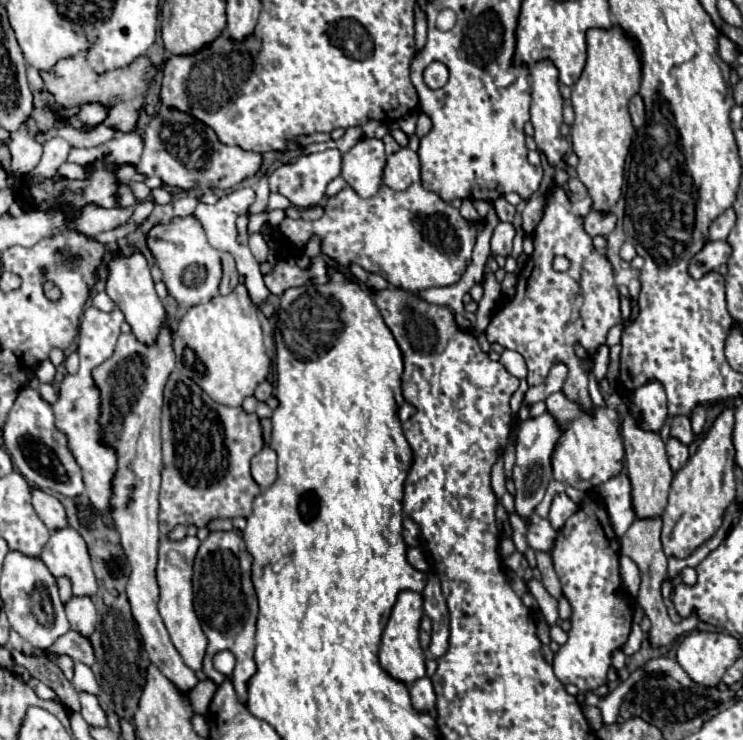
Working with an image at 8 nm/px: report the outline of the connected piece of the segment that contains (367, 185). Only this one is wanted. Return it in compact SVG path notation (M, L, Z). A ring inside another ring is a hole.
M363 138L347 154L343 154L341 176L361 198L371 198L383 184L385 158L381 140Z

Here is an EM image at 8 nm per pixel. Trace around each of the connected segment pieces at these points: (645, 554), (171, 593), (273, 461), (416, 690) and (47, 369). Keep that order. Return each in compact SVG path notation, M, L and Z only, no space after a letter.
M649 518L649 522L641 522L641 520L635 520L631 524L631 528L625 532L625 536L621 538L621 552L625 556L629 556L639 572L641 572L641 588L639 588L639 594L637 594L637 602L639 606L645 610L647 618L651 620L651 644L653 646L665 646L669 642L673 642L677 636L688 632L693 632L699 624L699 618L697 614L693 612L689 618L683 619L680 624L673 624L671 618L667 616L667 608L663 604L663 598L661 598L661 582L663 582L663 576L667 574L667 556L663 554L663 548L661 548L661 540L659 540L659 534L661 534L661 518Z
M185 536L179 542L161 538L159 540L159 564L157 564L157 584L159 584L159 606L157 608L167 626L173 646L177 648L183 662L191 670L201 670L201 662L203 662L205 646L207 646L207 638L205 638L199 618L193 610L193 586L191 586L193 560L195 560L199 544L201 544L201 540L197 536Z
M265 446L253 460L251 460L251 474L255 482L265 490L277 478L277 454L273 448Z
M427 676L419 678L417 682L413 682L409 692L411 692L411 702L413 702L413 706L417 710L421 710L421 712L433 710L433 706L435 706L435 692L433 692L433 684L431 684L431 680Z
M45 360L45 362L41 362L41 366L35 370L35 374L37 374L39 382L51 382L53 376L55 376L55 366L51 364L51 360Z

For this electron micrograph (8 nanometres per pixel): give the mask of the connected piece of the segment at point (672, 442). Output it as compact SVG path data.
M669 438L669 442L667 442L667 458L669 458L671 470L679 472L687 464L687 460L689 460L689 450L679 440Z

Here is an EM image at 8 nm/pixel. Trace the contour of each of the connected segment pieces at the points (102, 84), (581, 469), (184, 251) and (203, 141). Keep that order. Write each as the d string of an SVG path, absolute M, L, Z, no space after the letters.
M83 50L83 52L77 52L75 56L59 60L51 70L39 70L39 74L43 78L45 90L53 94L57 104L61 104L63 108L75 108L75 106L81 106L81 104L99 102L107 108L107 116L105 116L103 124L107 124L109 128L113 128L117 132L127 134L127 132L137 130L137 118L139 118L141 108L143 108L145 96L149 92L151 80L157 74L157 68L149 60L149 56L139 56L125 68L117 68L117 70L111 70L111 72L97 74L89 66L87 52Z
M557 392L551 394L545 400L547 412L555 418L559 424L561 436L557 440L557 446L551 454L551 464L553 464L553 478L559 482L565 482L573 488L579 490L593 490L601 482L607 482L615 474L621 472L623 468L623 440L619 436L619 418L617 412L603 406L597 408L595 414L587 414L577 406L577 402L569 402L565 394Z
M185 216L185 218L173 218L169 224L157 224L147 232L147 248L153 254L153 262L155 266L163 272L163 282L167 286L167 292L185 308L197 306L197 304L205 304L209 302L213 296L217 296L219 290L219 280L221 280L221 252L213 250L213 246L209 246L205 230L201 226L201 222L195 216Z
M161 108L149 122L145 134L145 150L143 158L153 158L153 174L157 174L167 186L175 188L233 188L243 180L257 174L261 168L263 156L257 152L247 152L239 146L221 144L215 132L197 122L197 118L189 118L189 114L181 114L179 110Z

